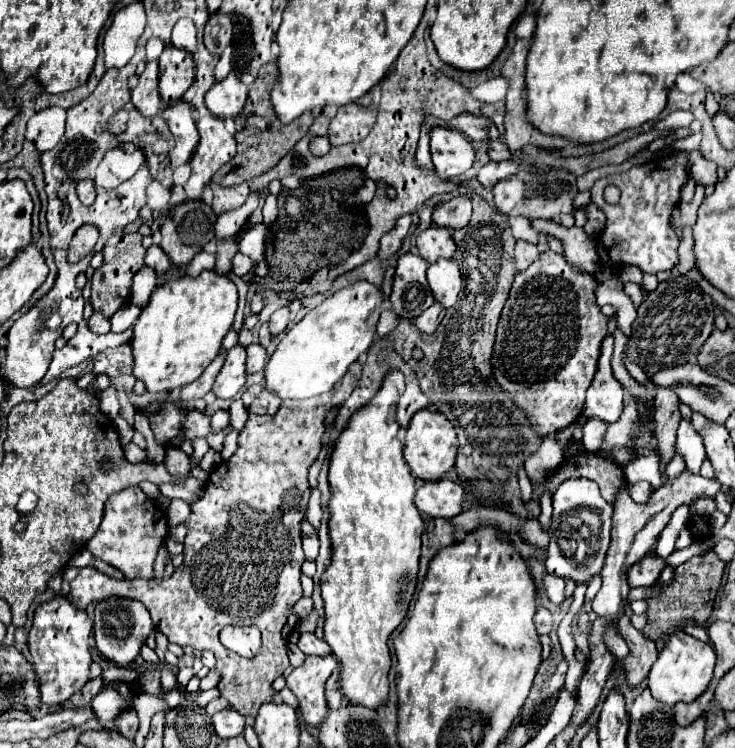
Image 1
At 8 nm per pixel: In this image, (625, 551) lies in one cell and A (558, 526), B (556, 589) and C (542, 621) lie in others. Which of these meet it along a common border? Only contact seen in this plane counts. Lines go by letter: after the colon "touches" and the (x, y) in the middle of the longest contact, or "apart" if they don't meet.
A: touches (610, 539)
B: apart
C: apart

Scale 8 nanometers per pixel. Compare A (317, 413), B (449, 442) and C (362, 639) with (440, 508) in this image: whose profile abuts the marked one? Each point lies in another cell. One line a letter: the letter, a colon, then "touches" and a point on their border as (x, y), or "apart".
A: apart
B: touches (435, 480)
C: touches (416, 505)

